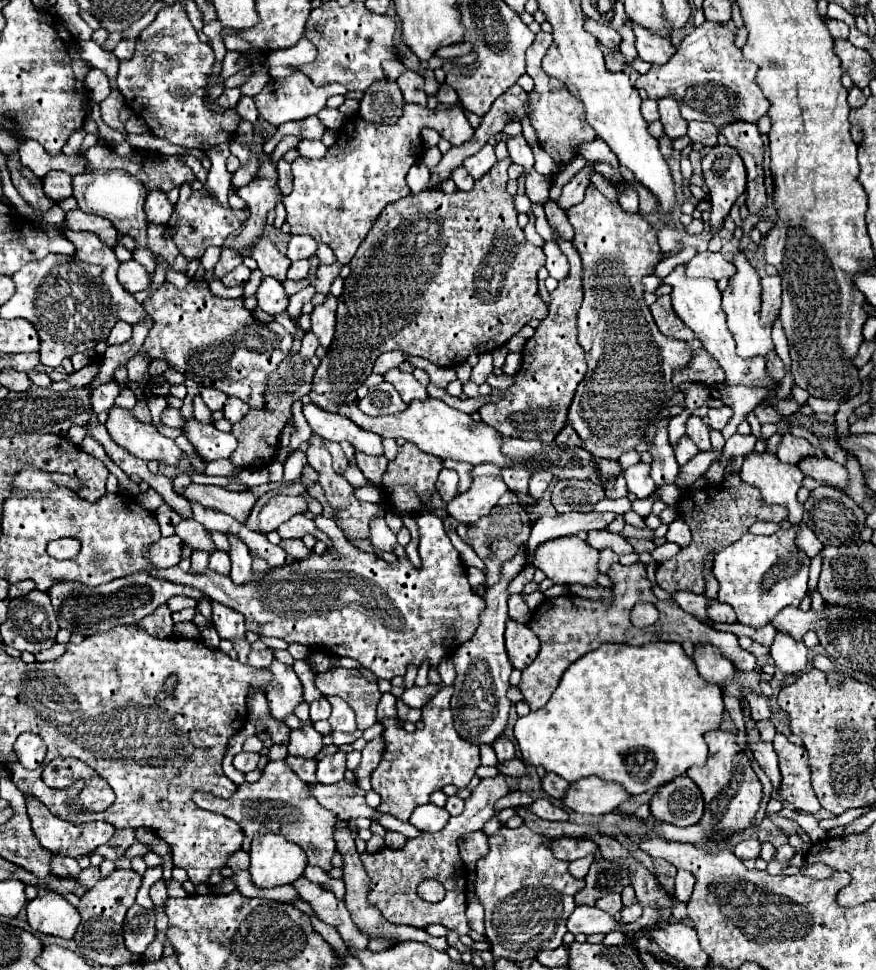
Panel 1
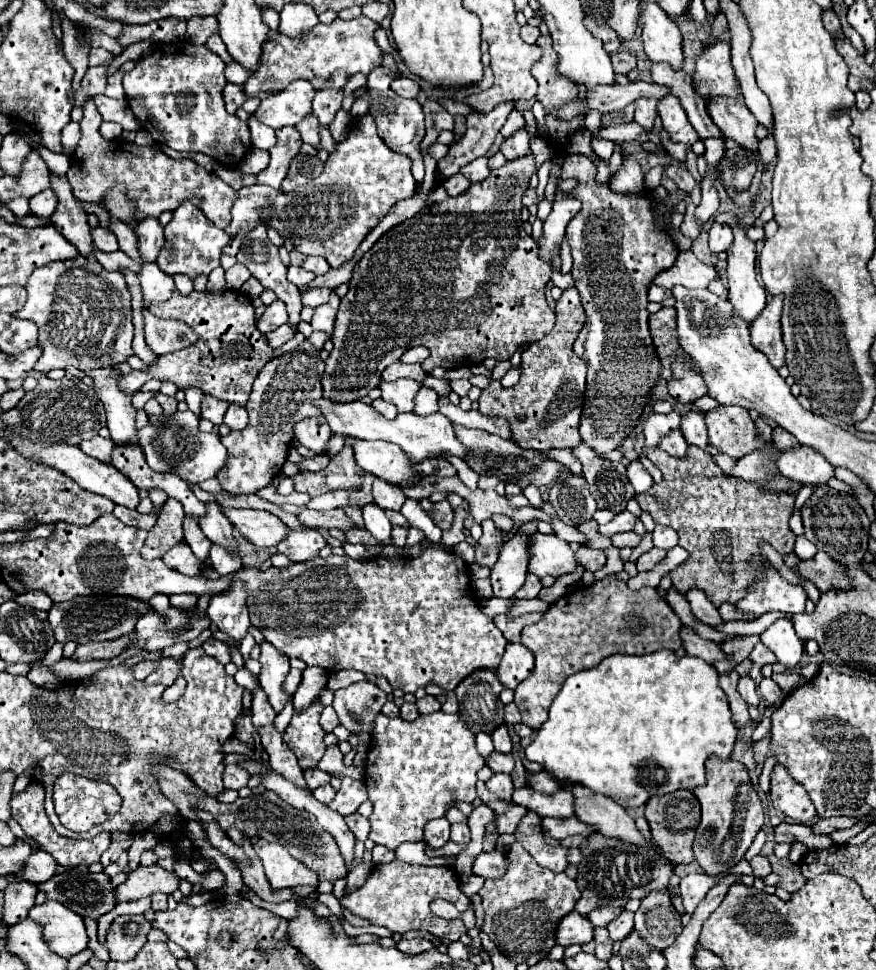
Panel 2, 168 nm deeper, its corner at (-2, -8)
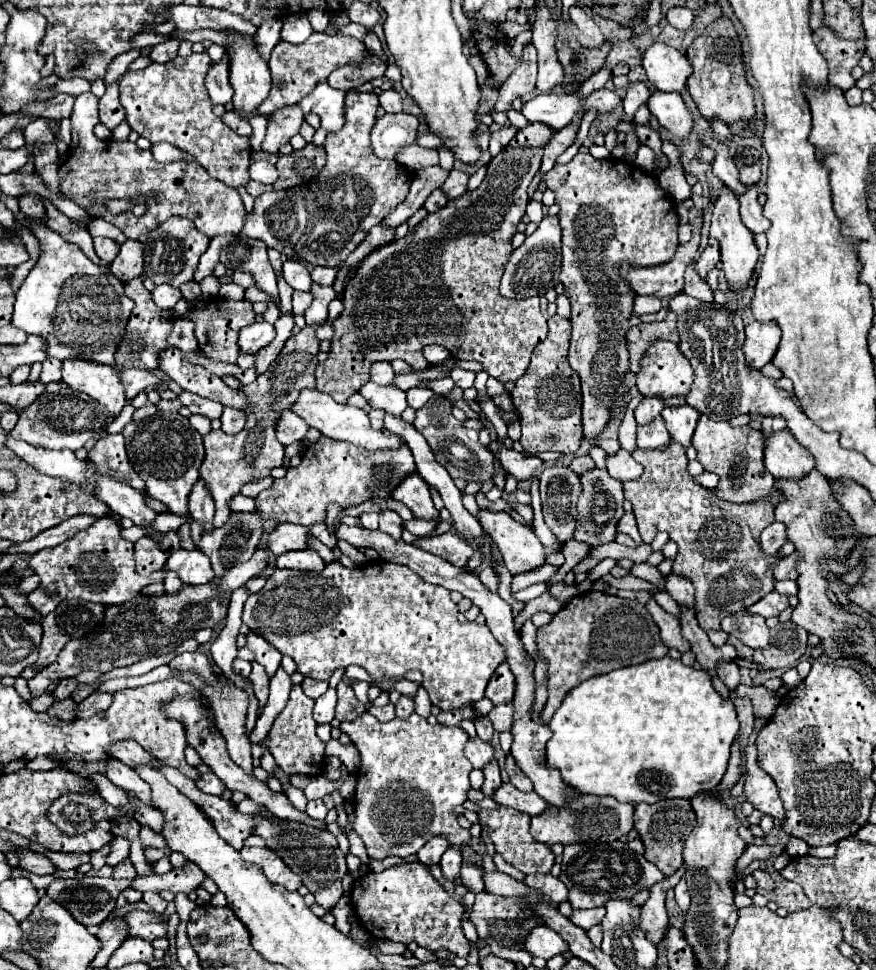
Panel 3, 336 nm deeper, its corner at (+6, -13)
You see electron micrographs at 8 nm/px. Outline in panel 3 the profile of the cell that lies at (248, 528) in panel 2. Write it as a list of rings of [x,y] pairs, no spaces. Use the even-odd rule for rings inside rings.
[[[284,522],[266,530],[264,544],[266,544],[266,550],[270,550],[274,556],[280,556],[290,550],[306,548],[306,536],[308,536],[308,530],[304,526]]]

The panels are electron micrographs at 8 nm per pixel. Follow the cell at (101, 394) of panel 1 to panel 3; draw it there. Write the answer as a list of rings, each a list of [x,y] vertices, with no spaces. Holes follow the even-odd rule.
[[[210,298],[210,300],[206,300],[206,304],[202,308],[190,308],[182,316],[176,314],[174,310],[166,310],[166,312],[172,320],[176,320],[176,318],[194,320],[194,334],[196,334],[200,352],[206,358],[210,358],[214,362],[232,362],[232,364],[236,364],[236,358],[240,354],[238,332],[244,326],[254,324],[254,316],[256,316],[252,310],[252,304],[248,300],[226,300],[226,298]]]

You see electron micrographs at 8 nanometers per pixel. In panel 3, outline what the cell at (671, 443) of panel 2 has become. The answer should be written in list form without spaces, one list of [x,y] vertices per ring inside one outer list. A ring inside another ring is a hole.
[[[658,418],[648,426],[638,426],[638,448],[666,448],[670,444],[670,434],[664,426],[664,420]]]

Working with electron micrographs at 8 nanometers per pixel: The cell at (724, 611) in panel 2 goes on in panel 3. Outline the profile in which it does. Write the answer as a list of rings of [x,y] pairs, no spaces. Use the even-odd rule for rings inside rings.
[[[746,610],[730,614],[722,620],[722,630],[736,636],[750,648],[768,648],[770,646],[770,628],[762,616],[754,616]]]

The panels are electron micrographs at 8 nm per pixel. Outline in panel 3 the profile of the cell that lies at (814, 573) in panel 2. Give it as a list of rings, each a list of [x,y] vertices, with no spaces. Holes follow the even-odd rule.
[[[796,552],[790,554],[790,556],[786,556],[786,558],[782,558],[782,560],[776,564],[776,568],[774,568],[774,578],[776,578],[776,580],[786,580],[786,578],[796,580],[796,578],[798,578],[796,564],[798,564],[798,554],[796,554]]]

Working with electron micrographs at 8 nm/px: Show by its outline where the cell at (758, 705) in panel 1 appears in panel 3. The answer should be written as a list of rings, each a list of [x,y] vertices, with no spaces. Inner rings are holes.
[[[728,662],[728,664],[720,664],[718,666],[718,678],[726,684],[728,690],[736,690],[740,684],[740,672],[738,672],[738,664],[736,662]]]

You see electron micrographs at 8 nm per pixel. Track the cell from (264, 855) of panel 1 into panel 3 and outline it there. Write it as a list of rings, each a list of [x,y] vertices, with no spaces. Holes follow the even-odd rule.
[[[242,848],[240,850],[242,858],[246,862],[254,862],[262,868],[264,876],[272,882],[272,884],[280,884],[280,886],[286,886],[288,890],[298,890],[302,880],[300,876],[296,876],[278,856],[276,852],[272,852],[270,848]]]

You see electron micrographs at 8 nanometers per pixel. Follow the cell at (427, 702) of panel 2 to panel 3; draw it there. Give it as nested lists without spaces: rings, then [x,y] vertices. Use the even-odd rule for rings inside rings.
[[[418,688],[418,694],[414,696],[414,712],[424,716],[424,718],[428,718],[430,716],[430,708],[432,708],[432,704],[430,704],[430,698],[428,698],[426,690]]]

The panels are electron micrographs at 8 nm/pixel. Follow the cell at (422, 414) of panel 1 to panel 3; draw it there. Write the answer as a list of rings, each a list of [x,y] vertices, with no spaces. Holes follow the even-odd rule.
[[[302,390],[300,392],[300,398],[298,402],[294,402],[292,410],[302,416],[312,428],[320,430],[324,436],[328,438],[334,438],[334,440],[344,440],[344,442],[352,442],[356,446],[362,446],[366,450],[392,450],[392,448],[398,448],[402,446],[402,436],[398,434],[392,434],[388,430],[374,430],[370,426],[370,420],[368,420],[368,414],[362,410],[362,408],[354,408],[354,406],[348,406],[348,404],[340,404],[336,402],[332,396],[326,396],[318,390]]]

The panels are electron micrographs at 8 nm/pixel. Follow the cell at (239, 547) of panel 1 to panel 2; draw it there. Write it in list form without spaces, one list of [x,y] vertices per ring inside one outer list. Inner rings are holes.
[[[208,501],[206,503],[206,513],[200,519],[200,527],[202,527],[204,535],[212,543],[218,543],[218,545],[222,545],[228,551],[238,553],[236,539],[232,537],[232,523],[226,519],[222,507],[216,501]]]

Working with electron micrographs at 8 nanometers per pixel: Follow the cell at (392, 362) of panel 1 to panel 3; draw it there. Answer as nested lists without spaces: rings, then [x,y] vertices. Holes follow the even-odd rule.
[[[380,362],[380,364],[374,364],[372,370],[370,370],[370,376],[372,376],[372,382],[376,384],[382,384],[382,386],[392,386],[394,384],[394,370],[388,362]]]

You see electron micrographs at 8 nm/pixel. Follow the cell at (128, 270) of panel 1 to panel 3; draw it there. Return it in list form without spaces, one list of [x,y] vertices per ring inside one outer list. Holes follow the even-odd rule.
[[[158,284],[158,286],[154,286],[154,290],[152,290],[152,300],[154,300],[154,304],[156,304],[158,308],[164,308],[164,310],[172,308],[172,306],[178,302],[178,298],[180,298],[180,290],[178,290],[178,288],[172,288],[170,284]]]

